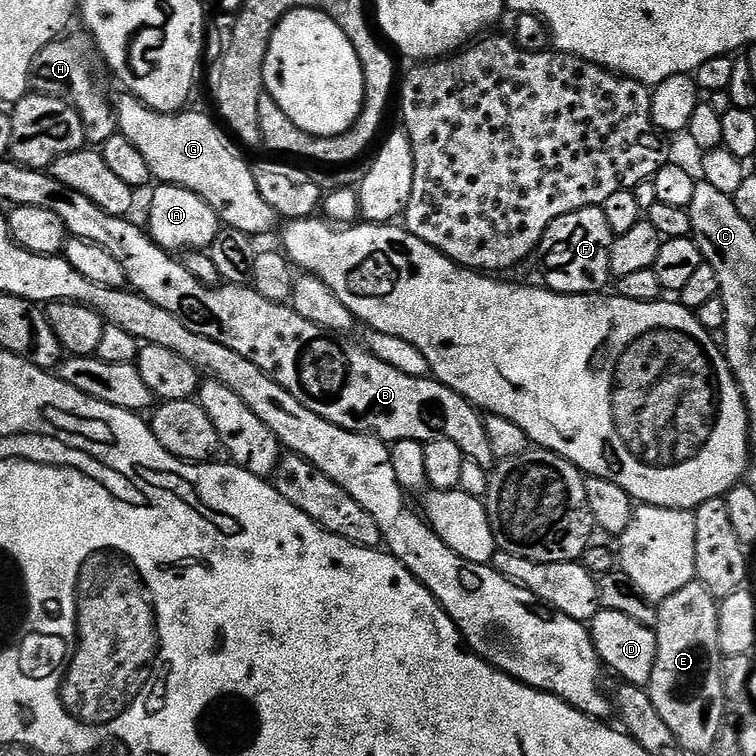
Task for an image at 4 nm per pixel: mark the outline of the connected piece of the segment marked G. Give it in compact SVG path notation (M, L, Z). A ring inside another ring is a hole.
M131 94L123 95L115 97L114 100L114 115L119 135L130 138L130 142L134 142L136 149L142 153L142 158L146 158L146 166L150 166L153 181L182 186L186 190L198 194L212 207L221 225L244 232L250 237L264 236L278 223L276 211L263 200L262 194L258 194L258 185L254 183L252 164L244 161L224 141L225 129L215 119L212 121L204 112L188 112L189 110L181 110L177 113L155 112L153 108L146 107L138 97Z

